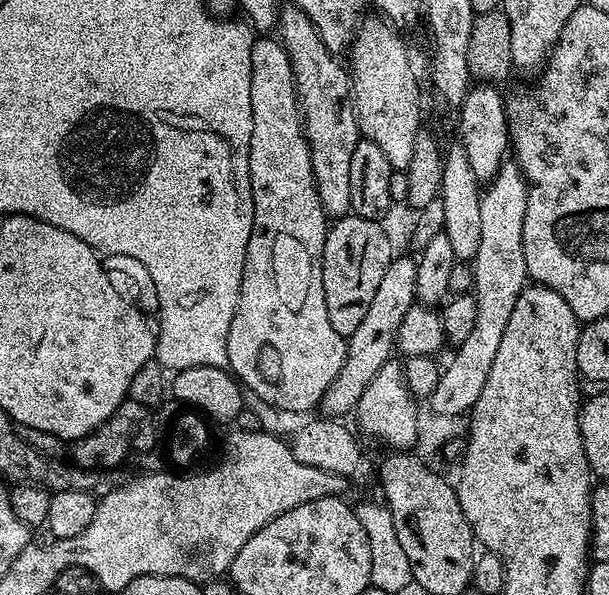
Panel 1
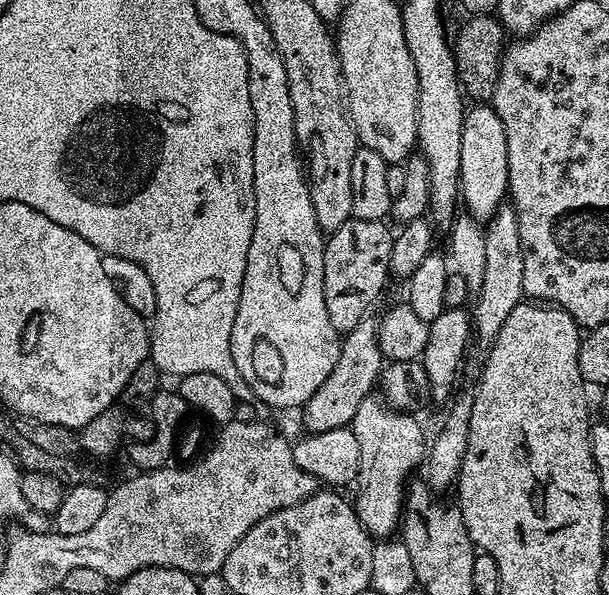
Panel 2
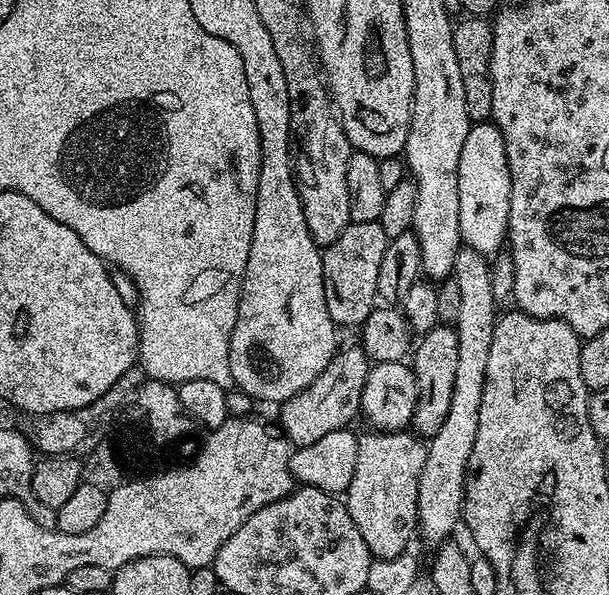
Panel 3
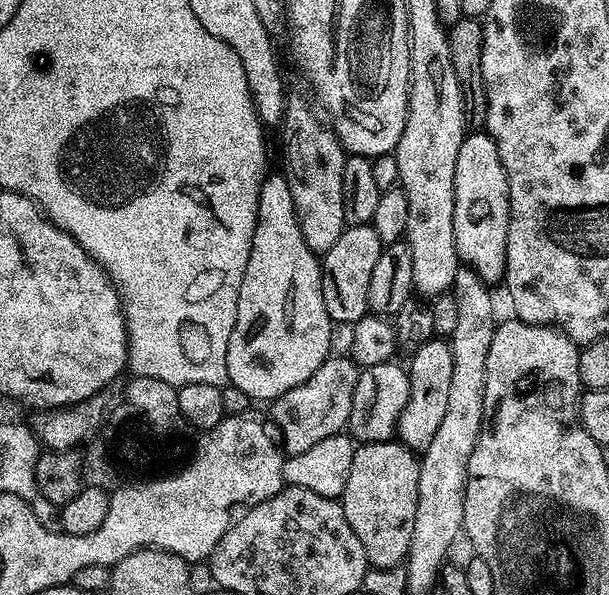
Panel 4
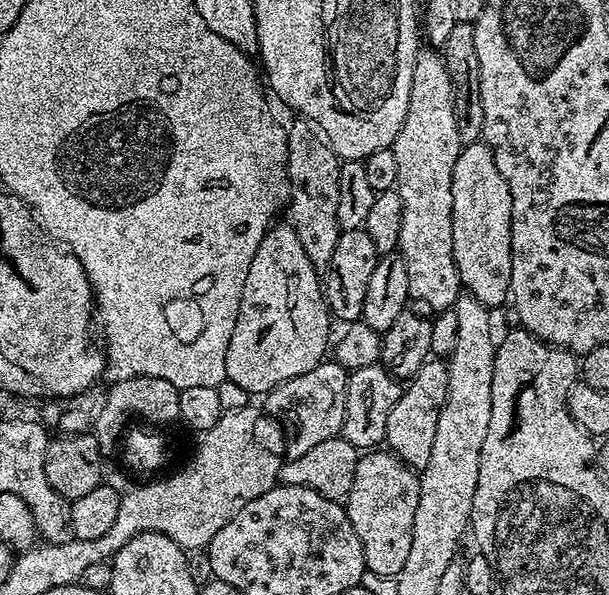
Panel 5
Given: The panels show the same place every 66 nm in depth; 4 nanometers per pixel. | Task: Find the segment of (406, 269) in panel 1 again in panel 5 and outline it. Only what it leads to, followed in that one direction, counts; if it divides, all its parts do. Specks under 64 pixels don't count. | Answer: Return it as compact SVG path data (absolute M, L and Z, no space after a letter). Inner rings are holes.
M321 362L314 366L314 370L282 382L263 397L265 410L280 423L280 428L284 431L283 455L287 459L298 458L298 454L306 454L310 446L318 446L318 442L326 442L341 435L348 374L348 369L340 364Z

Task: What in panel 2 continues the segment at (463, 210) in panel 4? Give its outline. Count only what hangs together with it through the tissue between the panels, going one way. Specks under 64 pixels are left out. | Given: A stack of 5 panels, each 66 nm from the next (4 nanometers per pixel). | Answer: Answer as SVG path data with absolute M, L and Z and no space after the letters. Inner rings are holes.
M480 102L464 113L462 130L462 162L460 163L459 193L467 215L475 220L488 222L505 203L508 191L508 151L506 130L502 118L493 110L491 103Z

